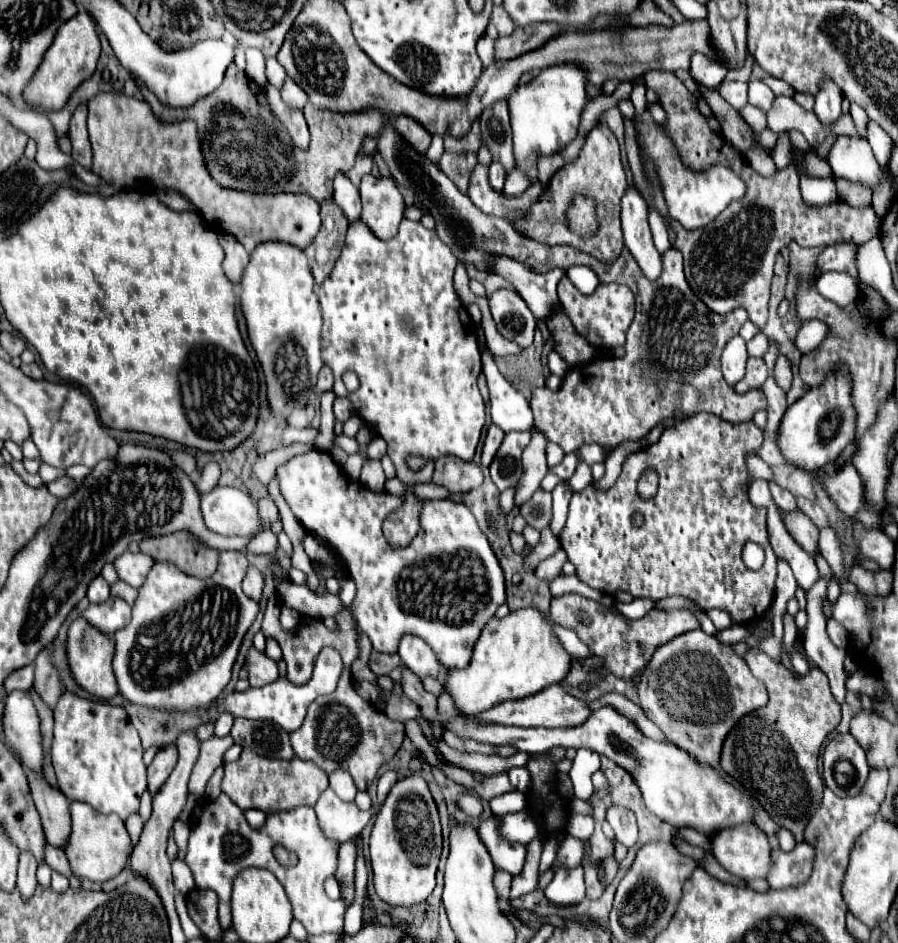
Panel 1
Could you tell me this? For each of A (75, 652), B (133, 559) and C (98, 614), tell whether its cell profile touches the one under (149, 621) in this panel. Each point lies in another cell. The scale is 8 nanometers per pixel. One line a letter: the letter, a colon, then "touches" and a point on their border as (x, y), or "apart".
A: touches (112, 665)
B: touches (146, 575)
C: touches (128, 623)

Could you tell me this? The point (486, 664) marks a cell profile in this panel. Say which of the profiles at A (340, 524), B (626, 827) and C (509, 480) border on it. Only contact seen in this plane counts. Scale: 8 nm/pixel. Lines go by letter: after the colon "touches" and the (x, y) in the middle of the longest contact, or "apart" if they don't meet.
A: touches (471, 649)
B: apart
C: apart

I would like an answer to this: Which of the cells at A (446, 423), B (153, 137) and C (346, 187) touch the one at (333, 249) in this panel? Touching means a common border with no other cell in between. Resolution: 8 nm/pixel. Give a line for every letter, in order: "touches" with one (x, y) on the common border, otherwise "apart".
A: touches (337, 258)
B: touches (319, 228)
C: touches (341, 209)

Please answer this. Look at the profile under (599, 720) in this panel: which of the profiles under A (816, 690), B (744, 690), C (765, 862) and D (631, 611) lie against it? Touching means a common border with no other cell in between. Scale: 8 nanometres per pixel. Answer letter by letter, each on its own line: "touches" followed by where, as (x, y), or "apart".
A: touches (747, 793)
B: touches (692, 754)
C: touches (731, 826)
D: apart

